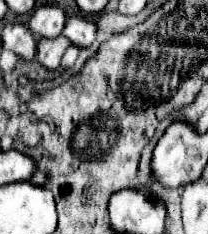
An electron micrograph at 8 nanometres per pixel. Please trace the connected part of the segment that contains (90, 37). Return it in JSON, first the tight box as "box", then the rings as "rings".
{"box":[63,17,97,47],"rings":[[[69,17],[65,21],[63,35],[77,47],[89,47],[97,37],[97,27],[85,17]]]}

